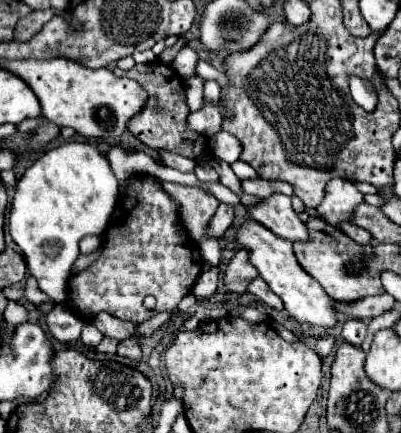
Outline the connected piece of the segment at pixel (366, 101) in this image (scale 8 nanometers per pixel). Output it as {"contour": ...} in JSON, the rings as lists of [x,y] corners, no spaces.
{"contour":[[[351,77],[349,87],[351,87],[351,95],[353,95],[353,99],[355,99],[355,103],[359,107],[363,107],[365,111],[373,111],[375,109],[375,91],[369,85],[369,81],[359,79],[359,77]]]}

